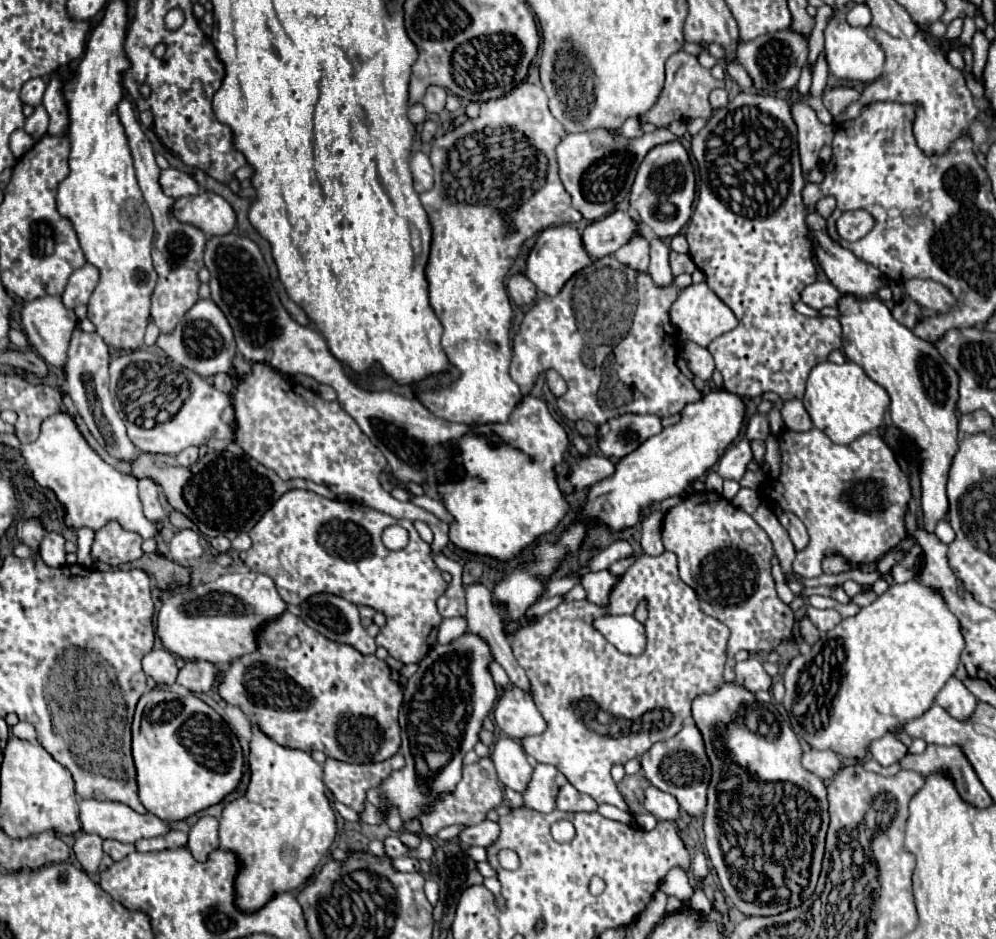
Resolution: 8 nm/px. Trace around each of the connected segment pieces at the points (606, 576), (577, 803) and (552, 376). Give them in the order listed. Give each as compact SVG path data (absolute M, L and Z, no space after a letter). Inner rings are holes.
M609 569L587 571L587 573L579 575L579 583L587 591L587 599L601 607L609 605L609 597L611 597L617 581L619 581L619 577L613 575Z
M565 783L557 795L559 811L597 811L597 803L589 795L581 795L571 783Z
M549 369L549 371L547 371L547 385L549 385L549 389L553 391L555 397L565 395L565 391L567 391L567 383L565 383L565 379L563 379L555 369Z

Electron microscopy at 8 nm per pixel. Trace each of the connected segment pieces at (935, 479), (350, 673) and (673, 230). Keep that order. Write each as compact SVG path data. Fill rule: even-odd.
M841 295L839 323L843 327L843 353L849 361L857 363L869 379L885 387L891 397L893 423L915 439L923 455L921 475L921 507L925 515L925 529L933 531L935 523L947 515L945 485L957 451L957 385L959 377L949 367L935 347L919 339L911 329L897 323L889 307L879 297L859 301L855 295Z
M285 613L277 621L273 621L273 623L263 627L263 631L259 635L259 651L251 653L251 655L243 655L243 657L235 659L235 663L231 663L229 671L223 675L223 683L219 685L219 695L229 705L241 707L241 711L251 719L251 723L257 725L267 737L271 737L279 745L285 745L285 747L291 747L291 749L303 749L303 751L317 749L317 751L323 751L327 757L333 757L333 759L339 759L339 761L347 761L347 763L375 763L375 761L389 759L401 747L401 729L399 729L399 723L397 723L397 715L399 715L399 707L401 707L401 701L403 701L403 687L397 681L391 679L389 665L385 661L377 659L375 655L363 655L351 645L343 645L343 643L335 643L335 641L327 639L319 631L311 629L309 625L305 625L293 613ZM291 637L299 637L301 639L301 647L297 651L289 649L289 645L287 645Z
M671 141L653 147L635 177L635 183L629 193L631 199L631 211L637 213L643 225L651 229L653 235L659 239L671 239L681 233L681 229L691 219L691 205L695 199L695 173L689 159L687 149L681 145L681 141Z

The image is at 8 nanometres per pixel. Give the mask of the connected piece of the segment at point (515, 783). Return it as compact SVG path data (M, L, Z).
M501 737L495 741L491 759L497 769L497 777L505 787L511 787L513 791L523 793L529 779L531 779L531 765L527 763L525 751L521 745L511 737Z

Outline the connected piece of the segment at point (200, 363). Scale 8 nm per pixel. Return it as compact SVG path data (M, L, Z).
M199 299L181 319L171 335L159 335L157 347L161 347L175 363L195 371L201 377L213 377L217 373L231 373L231 359L235 357L233 331L219 307L211 299Z

